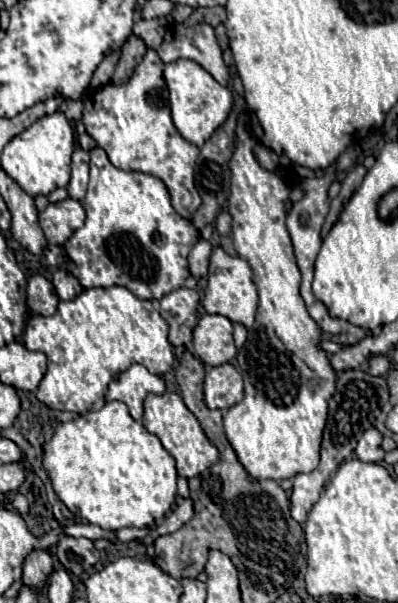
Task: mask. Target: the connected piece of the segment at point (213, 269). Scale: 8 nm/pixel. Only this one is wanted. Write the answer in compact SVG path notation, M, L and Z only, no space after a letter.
M214 247L212 257L210 257L208 287L204 291L202 307L206 309L206 313L224 315L232 323L242 323L244 327L250 327L254 323L254 315L258 307L258 289L256 289L252 269L246 259L230 257L222 247Z

